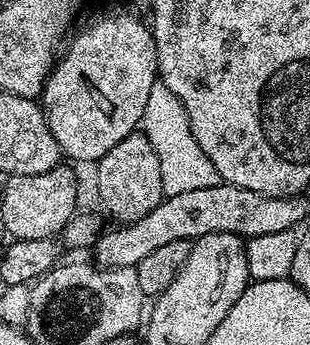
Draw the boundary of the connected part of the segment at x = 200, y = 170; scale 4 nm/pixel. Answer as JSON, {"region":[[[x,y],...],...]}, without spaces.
{"region":[[[158,80],[153,84],[153,92],[149,92],[149,104],[145,104],[141,132],[153,144],[157,152],[157,160],[161,160],[161,180],[164,195],[177,192],[193,192],[193,188],[213,188],[219,183],[217,168],[213,168],[213,160],[201,152],[201,144],[197,144],[197,136],[193,136],[193,128],[189,124],[189,116],[185,112],[185,104],[169,92],[164,82]]]}

